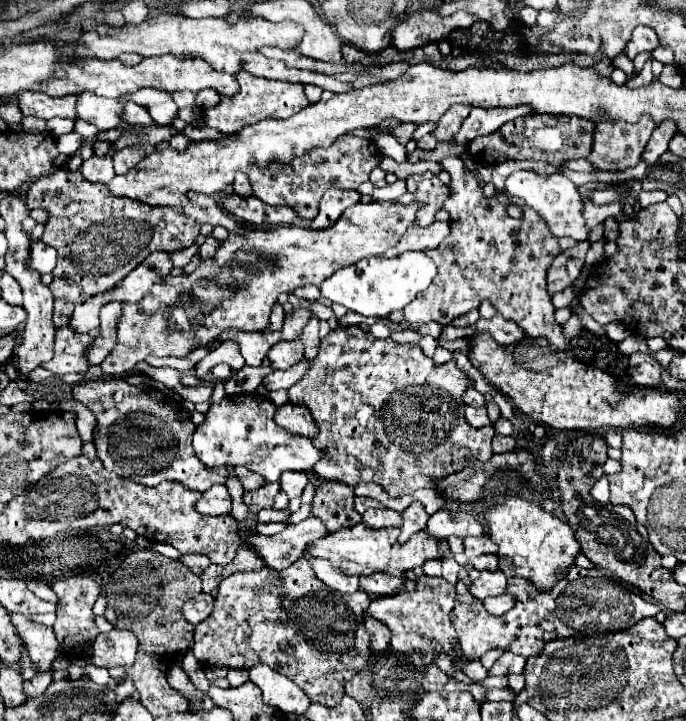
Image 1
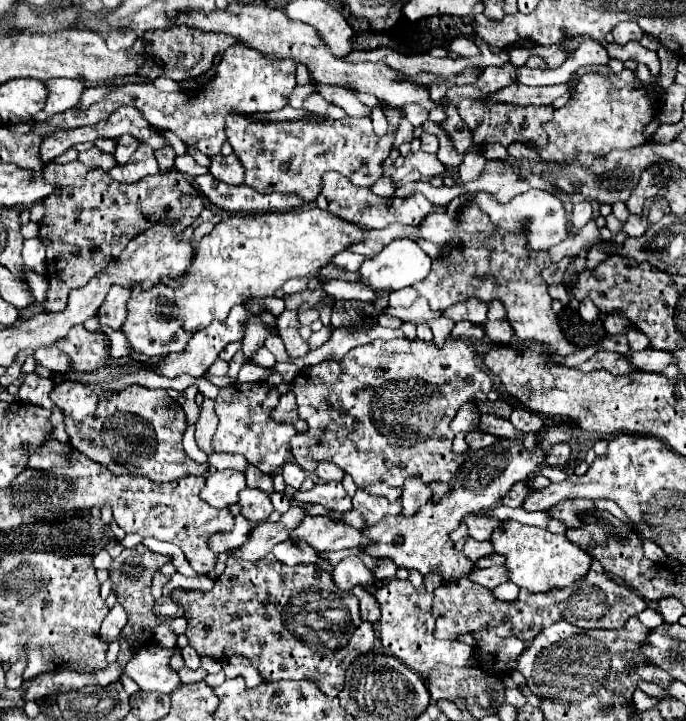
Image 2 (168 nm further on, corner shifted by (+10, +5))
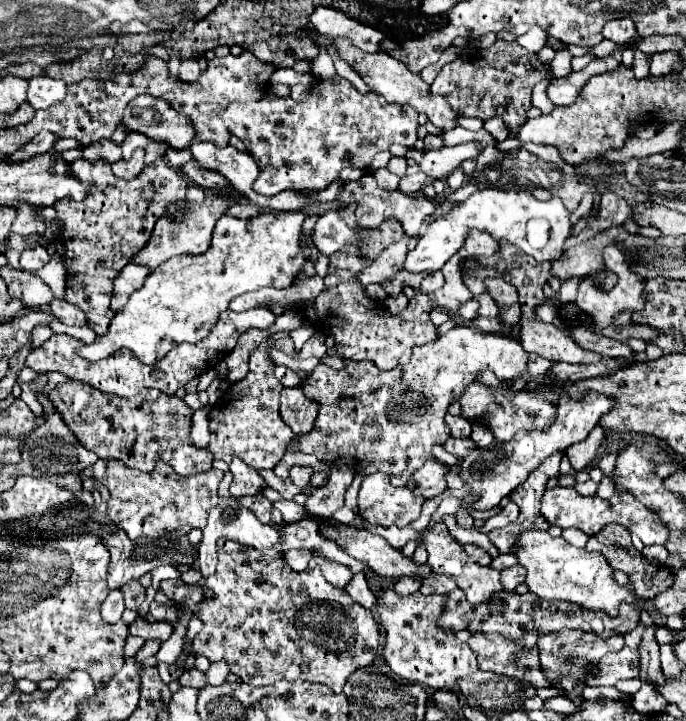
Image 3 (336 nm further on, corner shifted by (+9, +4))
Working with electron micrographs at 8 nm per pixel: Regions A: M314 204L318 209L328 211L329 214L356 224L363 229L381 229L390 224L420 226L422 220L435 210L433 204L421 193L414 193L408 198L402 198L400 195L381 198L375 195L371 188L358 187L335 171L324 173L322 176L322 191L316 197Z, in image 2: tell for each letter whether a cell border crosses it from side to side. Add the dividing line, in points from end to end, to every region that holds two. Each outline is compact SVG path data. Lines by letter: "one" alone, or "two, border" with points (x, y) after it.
A: one

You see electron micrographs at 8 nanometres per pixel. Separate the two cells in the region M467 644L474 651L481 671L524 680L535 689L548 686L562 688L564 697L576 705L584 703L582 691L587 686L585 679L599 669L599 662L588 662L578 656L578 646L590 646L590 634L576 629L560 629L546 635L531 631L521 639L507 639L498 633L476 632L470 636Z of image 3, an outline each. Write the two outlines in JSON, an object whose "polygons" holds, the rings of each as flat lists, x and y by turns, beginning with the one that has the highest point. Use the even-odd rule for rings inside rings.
{"polygons":[[[560,629,546,635,539,635,539,638,537,638,540,667,544,671,549,686,562,688,566,699,573,704,581,705,584,703,582,691,587,686,585,679,599,669,599,662,588,662,588,660,580,658,578,646,590,646,590,634,584,634,584,632,576,629]],[[535,631,527,633,521,639,507,639,498,633,476,632,470,636,467,644,474,651,481,671,489,671,499,677,524,680,537,689,549,686,544,671,540,667,537,638,539,634]]]}

